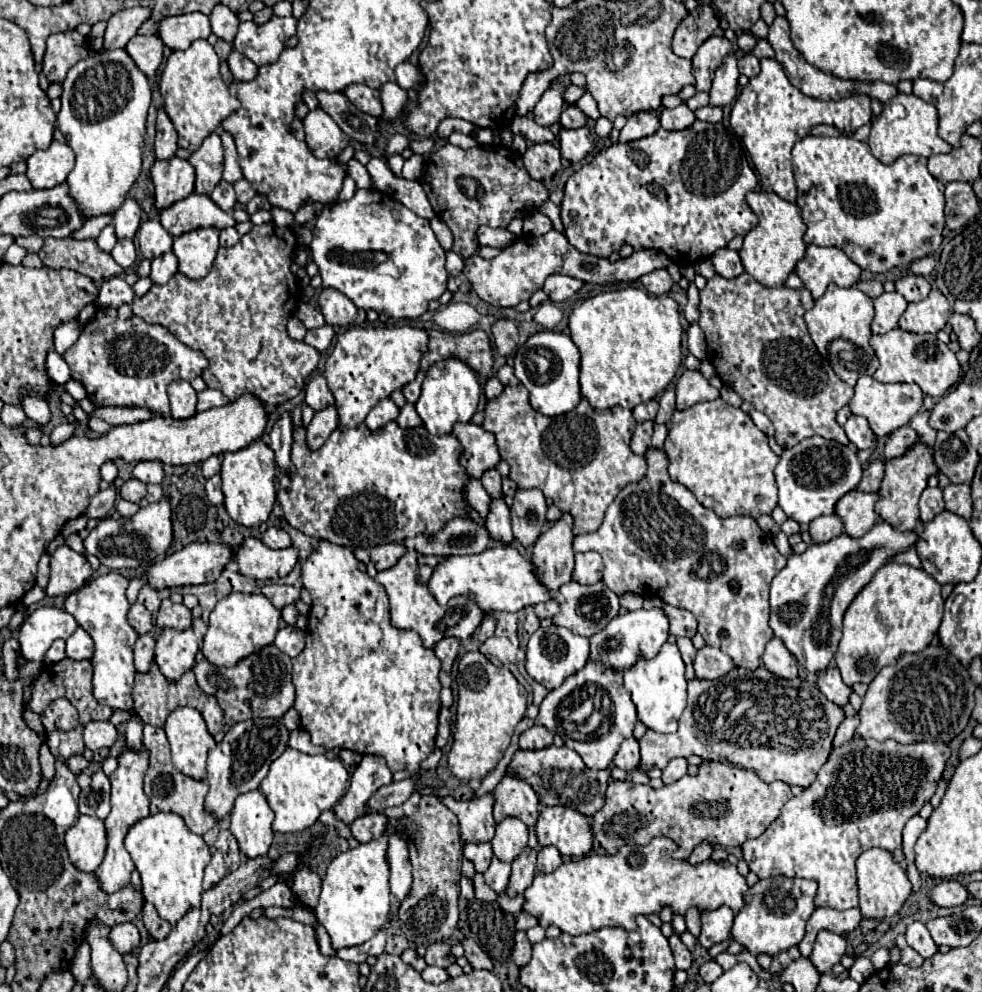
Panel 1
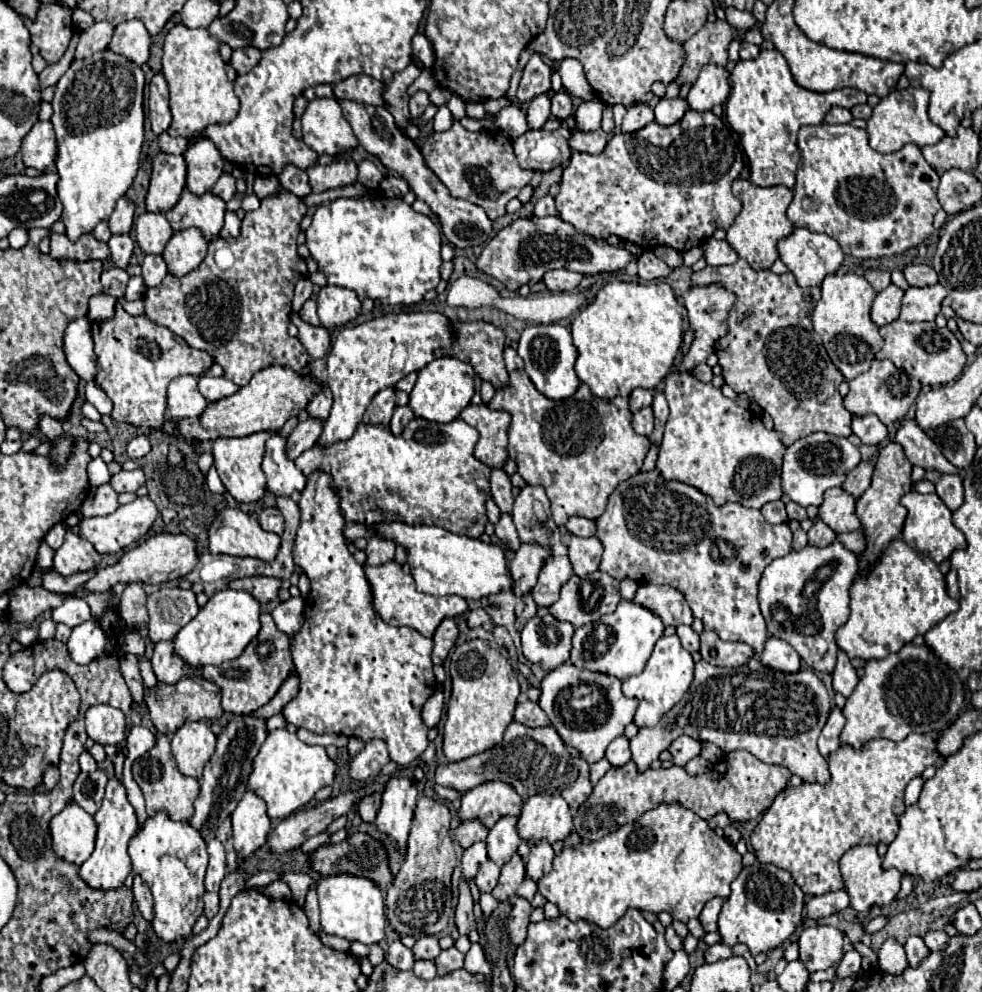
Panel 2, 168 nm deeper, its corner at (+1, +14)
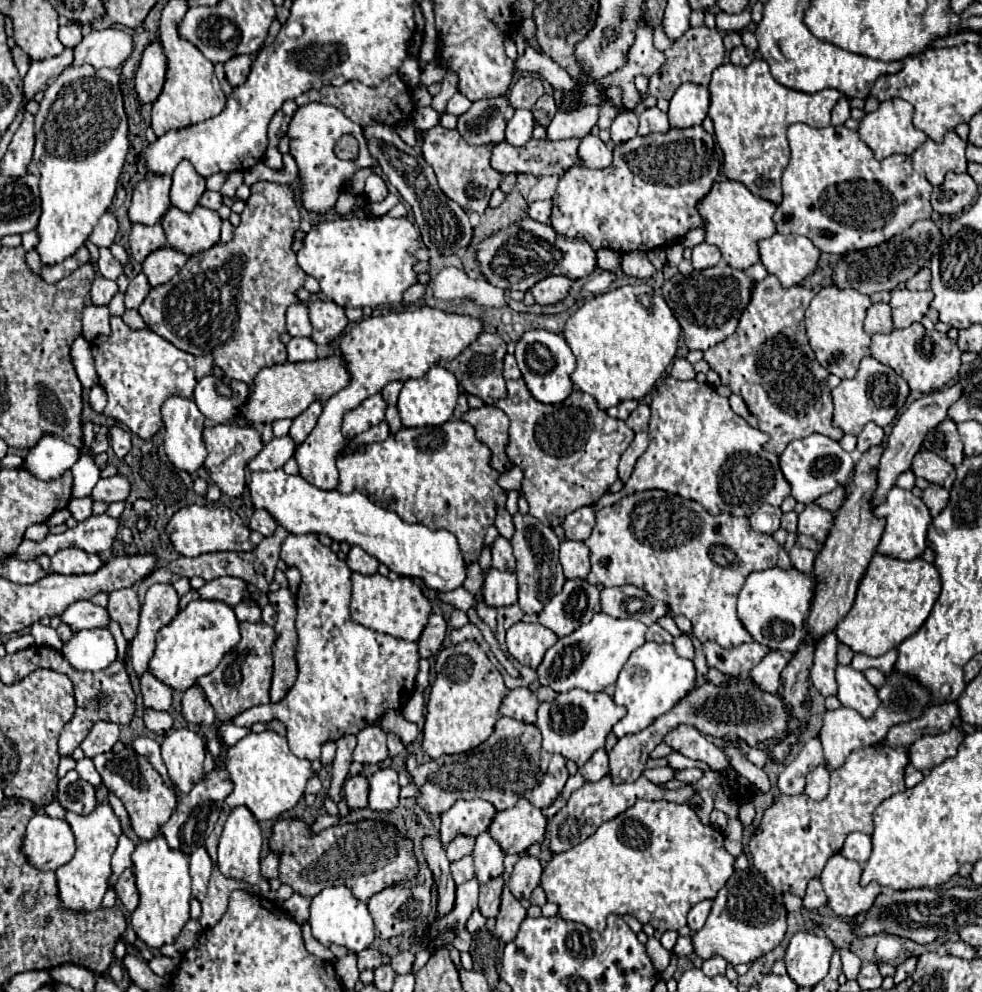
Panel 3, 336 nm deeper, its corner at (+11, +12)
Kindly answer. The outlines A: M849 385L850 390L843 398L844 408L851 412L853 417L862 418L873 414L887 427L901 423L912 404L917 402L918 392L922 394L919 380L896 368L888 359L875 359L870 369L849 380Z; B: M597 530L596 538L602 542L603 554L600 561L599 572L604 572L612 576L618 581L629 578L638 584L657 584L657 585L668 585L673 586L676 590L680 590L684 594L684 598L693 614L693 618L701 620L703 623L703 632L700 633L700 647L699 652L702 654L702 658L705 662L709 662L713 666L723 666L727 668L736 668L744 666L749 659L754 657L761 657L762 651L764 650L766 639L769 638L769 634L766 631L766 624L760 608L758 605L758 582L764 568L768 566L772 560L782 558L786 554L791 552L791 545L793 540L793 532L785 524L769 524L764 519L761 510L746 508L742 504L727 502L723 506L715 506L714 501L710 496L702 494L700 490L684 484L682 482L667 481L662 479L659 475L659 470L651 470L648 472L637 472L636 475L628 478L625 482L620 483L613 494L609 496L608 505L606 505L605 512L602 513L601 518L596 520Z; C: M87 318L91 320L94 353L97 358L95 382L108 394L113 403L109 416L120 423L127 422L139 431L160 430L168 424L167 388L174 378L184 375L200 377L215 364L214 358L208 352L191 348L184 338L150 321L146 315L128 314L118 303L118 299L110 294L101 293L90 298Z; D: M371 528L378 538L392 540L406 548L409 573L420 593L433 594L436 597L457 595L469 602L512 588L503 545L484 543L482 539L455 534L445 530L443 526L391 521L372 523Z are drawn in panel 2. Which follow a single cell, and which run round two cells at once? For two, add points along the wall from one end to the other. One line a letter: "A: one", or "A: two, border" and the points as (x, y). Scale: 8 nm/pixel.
A: one
B: two, border (703, 631), (711, 630), (724, 640), (745, 642), (753, 649), (757, 656)
C: two, border (117, 302), (111, 317), (91, 322)
D: one

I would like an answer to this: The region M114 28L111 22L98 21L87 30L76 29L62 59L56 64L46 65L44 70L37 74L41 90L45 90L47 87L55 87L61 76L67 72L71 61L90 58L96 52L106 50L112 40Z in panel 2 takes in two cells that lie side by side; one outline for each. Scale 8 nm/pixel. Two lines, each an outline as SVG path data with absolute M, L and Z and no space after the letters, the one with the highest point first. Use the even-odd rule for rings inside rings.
M98 21L87 30L81 31L75 48L73 61L90 58L96 52L106 50L112 40L114 26L111 22Z
M76 29L75 33L72 35L73 37L70 40L70 45L68 46L66 53L64 53L64 56L62 56L62 59L56 62L56 64L46 65L44 70L42 70L40 74L37 74L41 90L45 90L47 87L55 87L58 80L67 72L69 65L71 65L77 42L79 42L81 30Z

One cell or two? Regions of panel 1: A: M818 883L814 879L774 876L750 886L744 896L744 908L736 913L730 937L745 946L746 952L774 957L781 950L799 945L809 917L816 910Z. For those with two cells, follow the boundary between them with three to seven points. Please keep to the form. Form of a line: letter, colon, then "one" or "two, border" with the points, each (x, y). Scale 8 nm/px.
A: one

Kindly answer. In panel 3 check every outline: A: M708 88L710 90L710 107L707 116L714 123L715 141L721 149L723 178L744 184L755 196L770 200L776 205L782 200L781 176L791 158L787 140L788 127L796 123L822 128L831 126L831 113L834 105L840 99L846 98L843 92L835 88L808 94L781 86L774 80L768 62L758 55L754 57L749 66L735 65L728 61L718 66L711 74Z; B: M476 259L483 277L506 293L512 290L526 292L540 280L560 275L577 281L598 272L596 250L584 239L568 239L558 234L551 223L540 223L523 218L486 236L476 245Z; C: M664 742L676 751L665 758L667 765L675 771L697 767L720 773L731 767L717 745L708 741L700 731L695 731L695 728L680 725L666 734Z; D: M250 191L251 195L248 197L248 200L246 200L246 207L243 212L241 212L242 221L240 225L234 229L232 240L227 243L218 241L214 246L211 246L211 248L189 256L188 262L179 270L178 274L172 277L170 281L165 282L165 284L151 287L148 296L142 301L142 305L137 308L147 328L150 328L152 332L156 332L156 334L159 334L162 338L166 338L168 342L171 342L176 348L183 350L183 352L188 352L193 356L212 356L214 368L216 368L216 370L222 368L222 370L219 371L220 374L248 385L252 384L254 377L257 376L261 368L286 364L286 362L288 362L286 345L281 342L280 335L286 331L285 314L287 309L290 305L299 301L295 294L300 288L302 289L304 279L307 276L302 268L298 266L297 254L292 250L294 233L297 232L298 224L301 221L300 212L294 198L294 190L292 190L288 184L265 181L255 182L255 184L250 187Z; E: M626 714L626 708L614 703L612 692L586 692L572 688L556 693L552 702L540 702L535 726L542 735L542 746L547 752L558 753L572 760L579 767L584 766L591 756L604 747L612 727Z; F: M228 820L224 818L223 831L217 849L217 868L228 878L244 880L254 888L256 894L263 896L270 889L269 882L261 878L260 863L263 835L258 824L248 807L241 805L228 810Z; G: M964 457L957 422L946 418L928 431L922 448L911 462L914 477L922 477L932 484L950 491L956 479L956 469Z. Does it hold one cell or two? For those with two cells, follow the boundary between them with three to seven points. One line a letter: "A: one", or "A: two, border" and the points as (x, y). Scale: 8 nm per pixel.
A: one
B: one
C: two, border (676, 752), (678, 751), (691, 759), (701, 761), (708, 769)
D: one
E: one
F: one
G: two, border (922, 448), (939, 455), (954, 467)

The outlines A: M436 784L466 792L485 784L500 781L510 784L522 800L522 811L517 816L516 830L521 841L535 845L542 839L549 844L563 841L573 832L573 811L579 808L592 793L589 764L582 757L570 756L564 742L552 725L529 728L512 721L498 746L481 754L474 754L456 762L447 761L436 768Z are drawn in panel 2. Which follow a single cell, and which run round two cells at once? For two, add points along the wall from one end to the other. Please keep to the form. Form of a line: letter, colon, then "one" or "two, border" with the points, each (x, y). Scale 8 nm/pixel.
A: two, border (525, 800), (536, 793), (558, 794), (572, 811)

